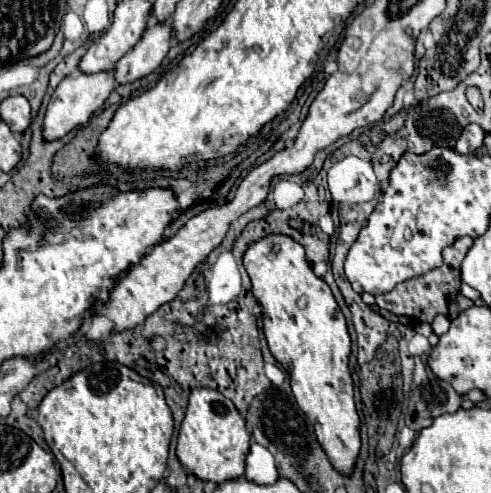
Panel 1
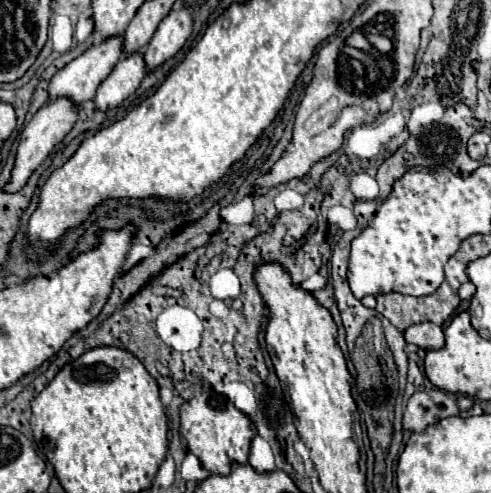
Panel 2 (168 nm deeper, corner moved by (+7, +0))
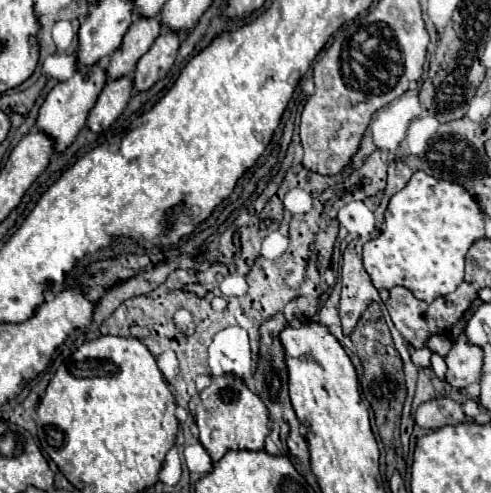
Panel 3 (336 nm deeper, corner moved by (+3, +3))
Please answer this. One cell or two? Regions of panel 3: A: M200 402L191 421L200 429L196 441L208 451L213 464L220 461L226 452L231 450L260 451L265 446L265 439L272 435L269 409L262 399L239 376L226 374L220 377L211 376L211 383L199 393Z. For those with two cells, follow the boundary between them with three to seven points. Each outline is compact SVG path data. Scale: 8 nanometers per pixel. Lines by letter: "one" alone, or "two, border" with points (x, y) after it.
A: one

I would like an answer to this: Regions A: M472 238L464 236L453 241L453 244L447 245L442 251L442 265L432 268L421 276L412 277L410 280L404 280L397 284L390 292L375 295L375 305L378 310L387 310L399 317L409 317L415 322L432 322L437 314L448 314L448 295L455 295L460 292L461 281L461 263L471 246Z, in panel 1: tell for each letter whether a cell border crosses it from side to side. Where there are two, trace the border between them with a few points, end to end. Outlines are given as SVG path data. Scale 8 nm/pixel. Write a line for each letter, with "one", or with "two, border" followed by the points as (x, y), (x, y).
A: one

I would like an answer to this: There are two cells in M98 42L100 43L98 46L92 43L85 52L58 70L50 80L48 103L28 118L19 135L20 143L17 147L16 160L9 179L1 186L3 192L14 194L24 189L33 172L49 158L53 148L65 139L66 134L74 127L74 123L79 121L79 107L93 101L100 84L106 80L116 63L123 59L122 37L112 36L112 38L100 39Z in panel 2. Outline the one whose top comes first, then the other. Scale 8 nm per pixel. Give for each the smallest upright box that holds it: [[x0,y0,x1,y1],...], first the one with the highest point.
[[48,36,124,107],[1,99,79,194]]

